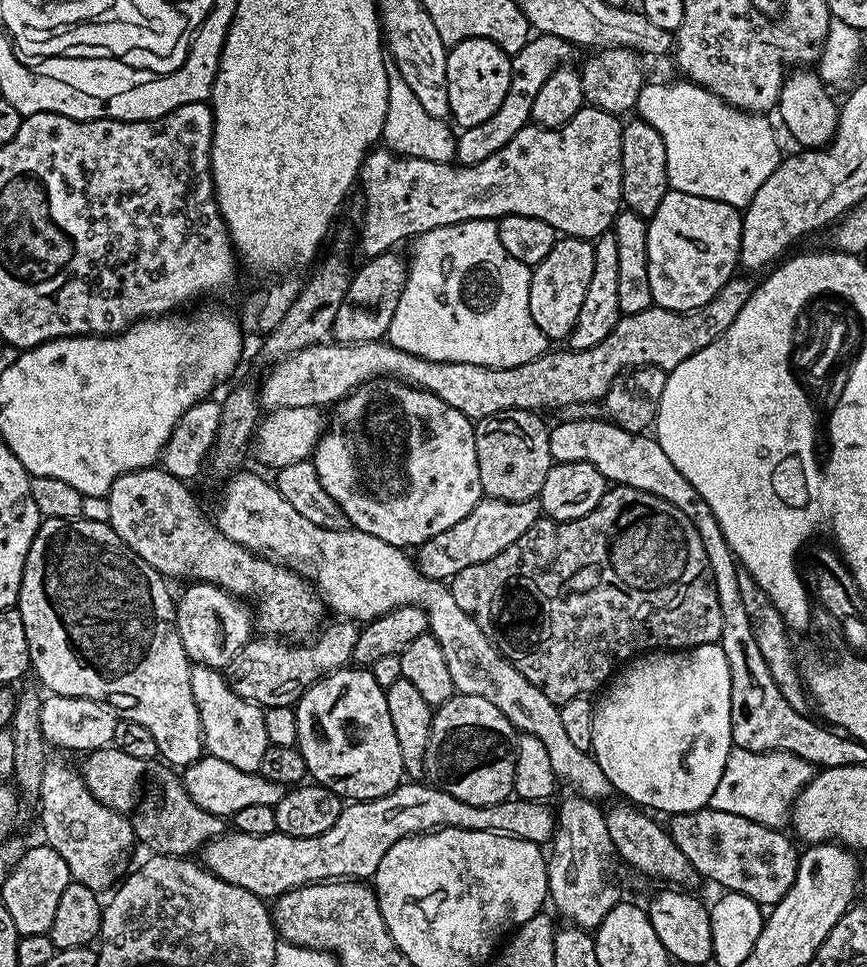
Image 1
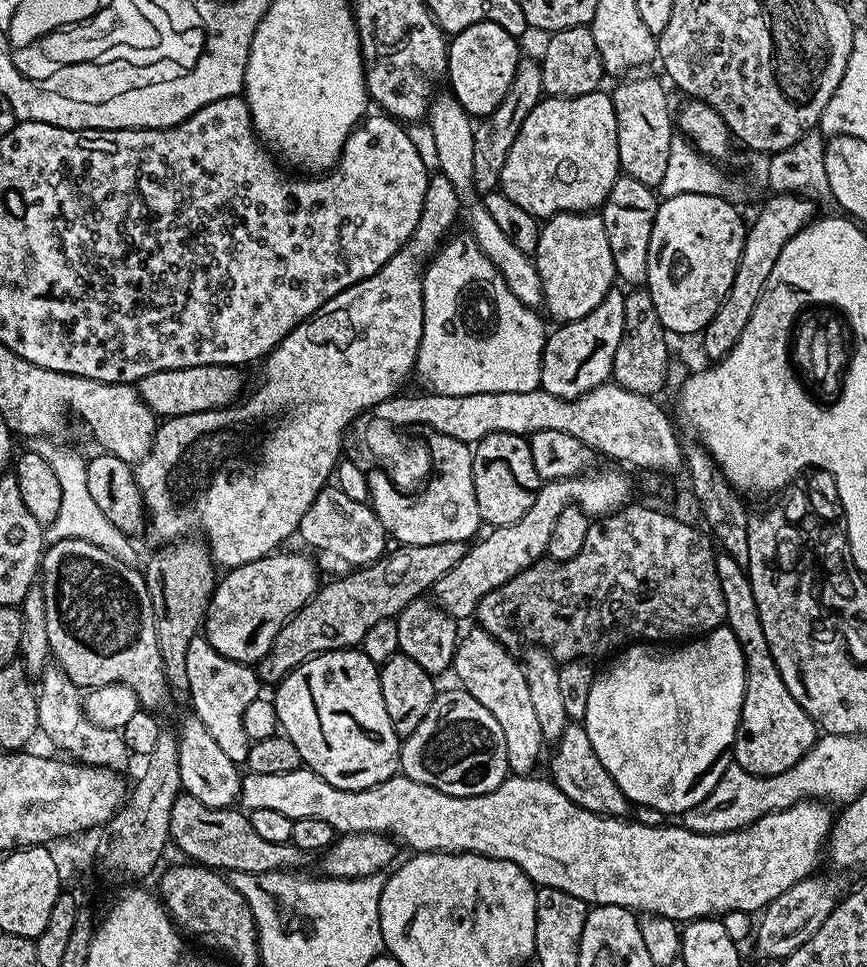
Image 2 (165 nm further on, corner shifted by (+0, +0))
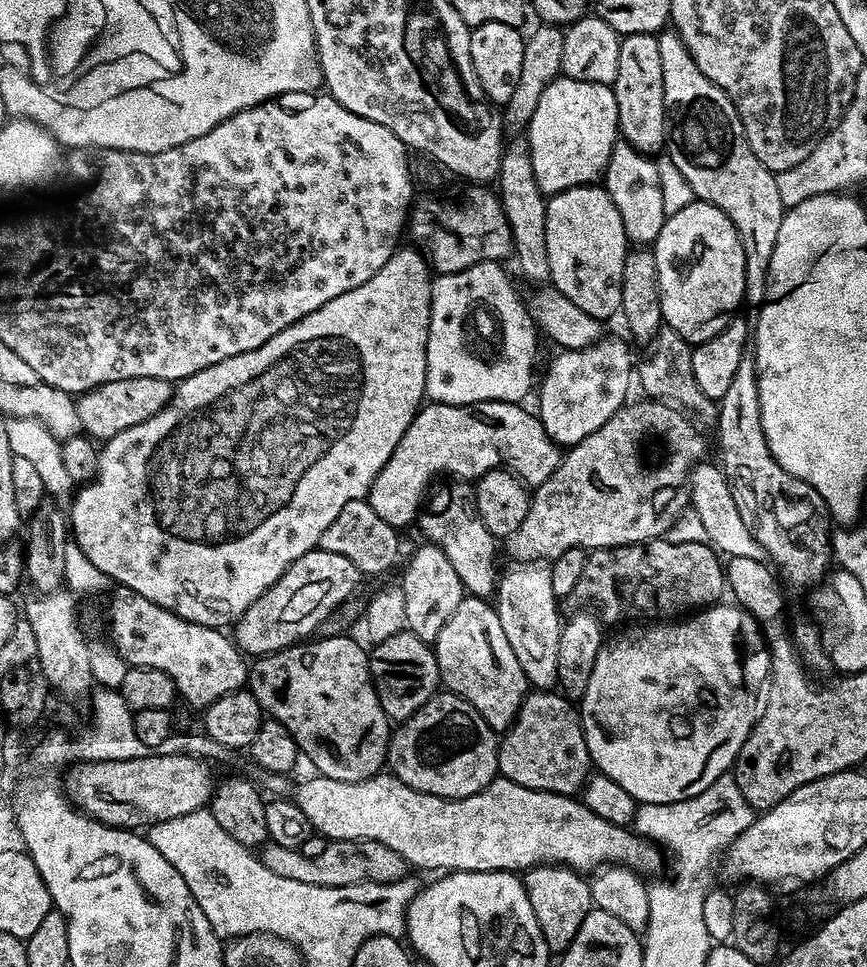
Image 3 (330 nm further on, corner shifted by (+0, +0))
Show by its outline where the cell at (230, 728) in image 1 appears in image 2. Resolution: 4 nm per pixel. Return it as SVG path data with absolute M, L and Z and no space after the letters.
M198 635L186 650L186 678L190 678L187 699L192 700L191 711L200 719L202 726L214 738L214 743L230 757L230 762L243 765L248 759L250 743L242 727L242 714L250 702L261 699L262 685L255 667L226 658L210 646L204 635Z

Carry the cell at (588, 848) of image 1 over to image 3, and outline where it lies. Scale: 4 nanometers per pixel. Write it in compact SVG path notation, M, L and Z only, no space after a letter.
M516 562L511 566L513 568L508 568L505 572L503 569L494 593L498 622L502 622L502 630L518 657L529 685L536 690L555 689L562 615L560 616L560 604L550 584L551 570L544 562Z

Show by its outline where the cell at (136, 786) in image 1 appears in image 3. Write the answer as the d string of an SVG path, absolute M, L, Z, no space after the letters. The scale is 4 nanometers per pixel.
M329 840L326 850L318 858L306 858L299 848L287 848L271 842L259 849L258 855L262 866L270 870L270 874L278 874L281 878L290 878L293 882L306 882L306 886L354 886L366 882L389 884L398 882L409 875L410 865L390 850L390 846L382 846L382 842L369 840Z

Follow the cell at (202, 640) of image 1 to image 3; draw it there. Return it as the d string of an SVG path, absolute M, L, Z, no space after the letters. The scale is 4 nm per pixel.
M319 546L302 554L234 625L237 648L249 657L259 658L315 637L333 613L343 609L340 607L355 594L360 580L358 566L350 558L342 558L342 554L330 554Z

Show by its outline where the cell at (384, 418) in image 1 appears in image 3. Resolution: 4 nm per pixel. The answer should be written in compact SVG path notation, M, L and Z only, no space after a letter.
M468 482L453 483L452 497L441 512L421 515L418 525L424 531L423 539L430 544L436 544L444 549L446 558L450 558L450 566L458 573L465 593L481 598L488 598L496 591L498 583L498 568L496 572L497 537L486 530L482 518L476 509L474 488Z

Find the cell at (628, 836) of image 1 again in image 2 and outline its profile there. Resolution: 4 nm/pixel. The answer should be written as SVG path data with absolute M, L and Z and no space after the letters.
M570 722L566 730L562 730L559 740L555 741L552 752L552 773L550 779L570 802L582 806L582 810L590 810L599 816L615 816L624 818L629 815L630 801L628 795L610 778L606 766L598 762L594 754L594 746L590 746L590 734L586 734L583 723Z

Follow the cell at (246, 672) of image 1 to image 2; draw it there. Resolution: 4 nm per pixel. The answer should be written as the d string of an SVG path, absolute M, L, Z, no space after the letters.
M442 542L430 546L414 546L405 544L396 546L387 554L375 560L373 564L357 567L349 576L340 576L332 580L328 585L321 587L313 596L310 603L302 606L294 615L284 623L282 630L274 638L270 650L255 665L256 674L260 677L260 683L264 686L275 686L281 680L285 680L292 671L302 662L306 662L311 656L317 656L323 652L340 652L344 648L355 648L363 645L367 632L380 620L391 620L399 616L400 611L410 602L421 599L425 594L435 589L438 578L442 574L450 574L450 569L467 554L469 545L465 542Z

